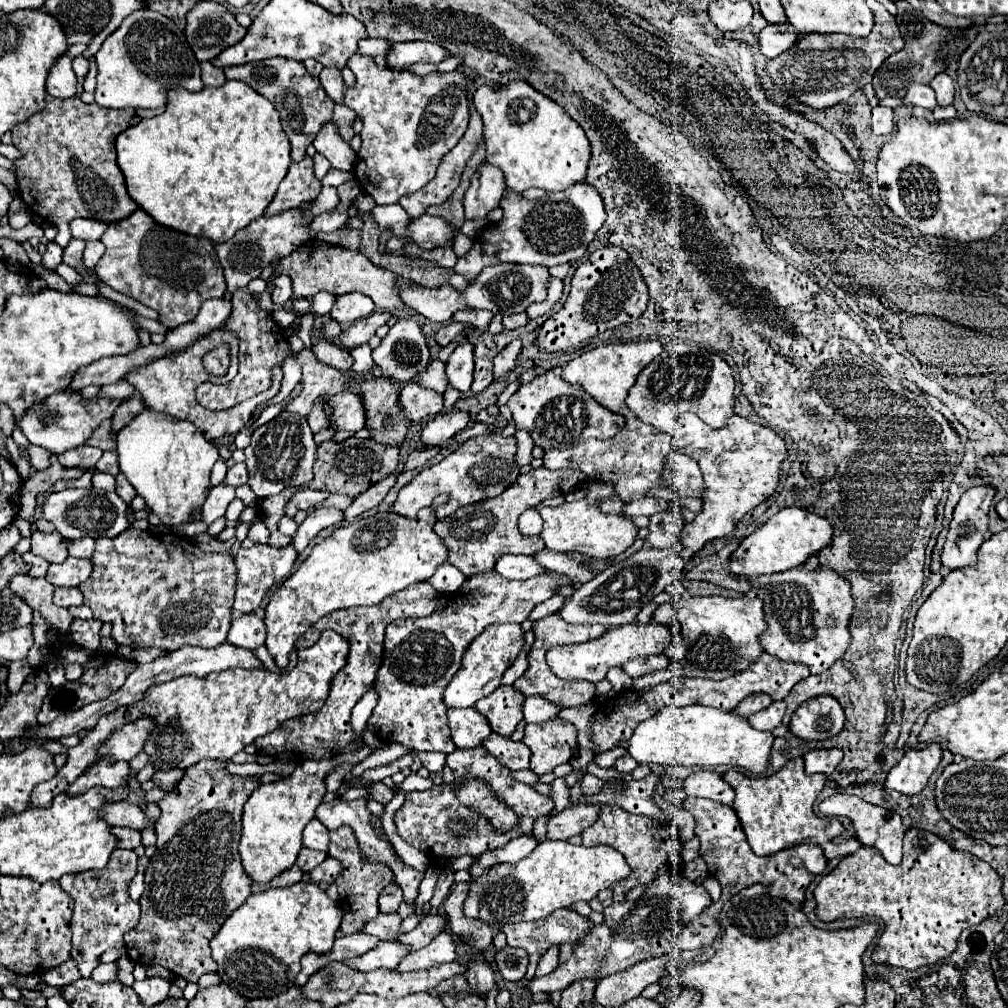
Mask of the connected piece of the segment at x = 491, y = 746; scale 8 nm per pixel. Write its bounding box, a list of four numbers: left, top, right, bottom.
[483,735,531,771]

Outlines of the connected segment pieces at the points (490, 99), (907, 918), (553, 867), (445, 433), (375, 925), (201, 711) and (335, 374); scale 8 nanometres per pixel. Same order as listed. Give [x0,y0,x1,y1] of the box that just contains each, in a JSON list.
[[473,81,591,193],[815,829,1005,969],[465,841,631,925],[421,409,469,447],[363,913,401,941],[133,629,351,769],[287,349,373,417]]

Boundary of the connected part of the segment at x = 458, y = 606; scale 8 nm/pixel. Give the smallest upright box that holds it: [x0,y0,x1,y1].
[367,571,573,753]

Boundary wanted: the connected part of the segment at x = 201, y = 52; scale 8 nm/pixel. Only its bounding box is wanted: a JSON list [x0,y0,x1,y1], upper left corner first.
[187,1,245,61]

